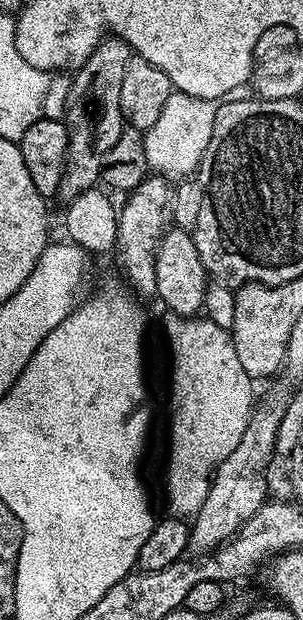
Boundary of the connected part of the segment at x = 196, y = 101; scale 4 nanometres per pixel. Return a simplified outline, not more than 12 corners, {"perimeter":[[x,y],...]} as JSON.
{"perimeter":[[174,91],[144,129],[150,169],[189,178],[218,101]]}

